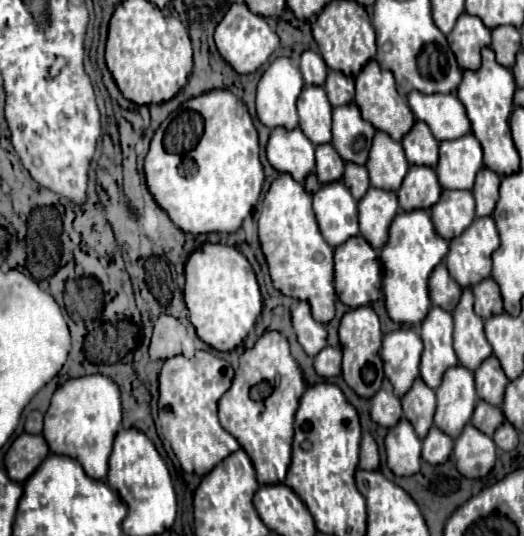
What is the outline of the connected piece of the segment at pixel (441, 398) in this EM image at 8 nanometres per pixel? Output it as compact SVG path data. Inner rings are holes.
M464 366L450 368L436 390L434 424L448 436L460 436L476 406L474 376Z

